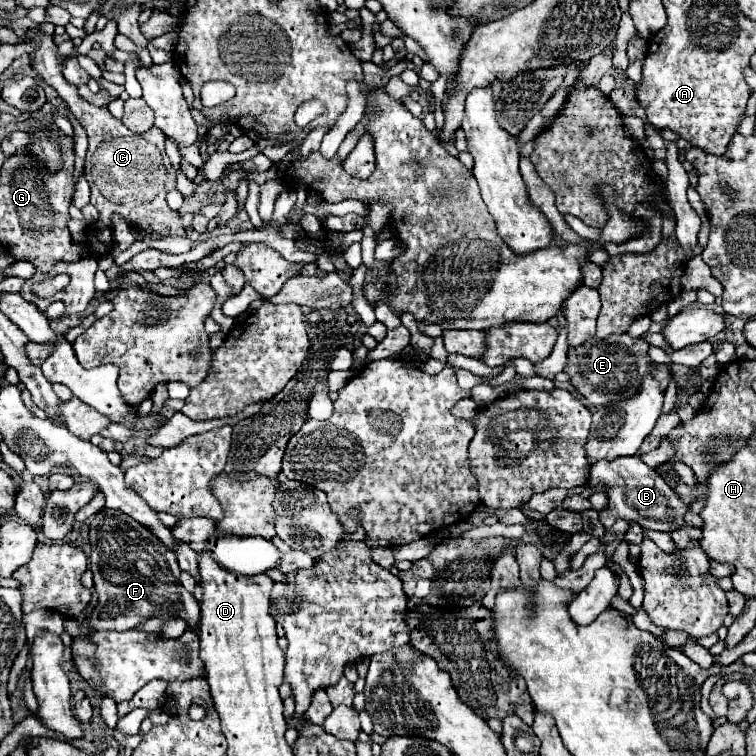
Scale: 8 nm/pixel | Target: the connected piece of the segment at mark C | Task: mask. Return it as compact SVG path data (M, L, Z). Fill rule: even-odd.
M108 22L101 31L86 36L84 42L74 48L68 56L58 52L58 46L54 44L54 38L50 34L38 32L34 42L40 42L40 48L34 52L34 62L32 70L50 84L58 96L68 104L70 112L78 118L78 122L84 126L88 134L88 154L86 154L86 168L84 176L92 188L92 198L90 202L98 208L100 220L96 224L86 226L86 246L88 250L84 256L102 256L112 250L112 216L120 214L128 226L144 232L154 232L160 236L184 236L184 226L178 216L178 212L170 210L166 204L166 194L176 188L176 170L172 168L166 152L164 152L164 142L166 136L162 130L152 126L148 134L136 134L128 130L118 118L114 118L106 106L94 106L88 100L84 100L78 94L78 88L72 86L70 82L64 80L62 76L62 66L68 58L76 56L86 56L92 50L92 44L100 43L105 53L111 54L116 50L114 39L117 34L117 24Z

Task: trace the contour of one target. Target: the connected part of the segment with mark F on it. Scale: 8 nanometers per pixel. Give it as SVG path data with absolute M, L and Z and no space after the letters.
M104 508L100 510L90 524L90 570L94 574L94 590L98 592L98 606L94 608L92 616L90 616L90 624L88 630L98 632L98 630L132 630L138 628L140 624L144 624L148 618L156 616L162 620L174 620L174 618L182 618L186 624L196 624L200 618L200 610L198 610L198 602L196 598L180 584L180 566L176 560L176 554L172 550L168 550L158 538L154 538L154 534L142 526L140 522L136 522L134 518L130 518L128 514L120 512L120 510L110 510Z

